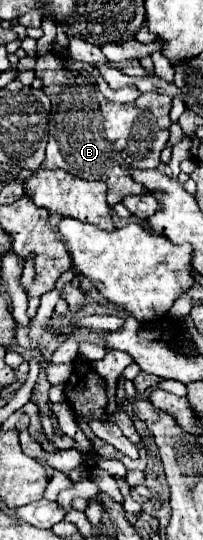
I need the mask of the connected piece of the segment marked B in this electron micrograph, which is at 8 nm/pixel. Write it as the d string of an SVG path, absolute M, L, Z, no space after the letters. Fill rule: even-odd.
M56 52L38 56L34 72L44 80L44 92L52 98L50 140L42 168L60 168L84 180L102 180L108 186L108 204L112 208L114 204L122 202L124 196L152 194L148 188L132 180L130 170L158 168L160 152L170 136L170 98L156 92L146 92L142 100L138 100L138 108L130 108L128 104L114 106L104 98L96 86L96 80L88 72L60 68L60 56ZM142 116L146 116L144 130L140 130L140 124L134 130L134 124Z

